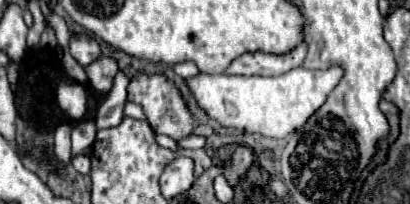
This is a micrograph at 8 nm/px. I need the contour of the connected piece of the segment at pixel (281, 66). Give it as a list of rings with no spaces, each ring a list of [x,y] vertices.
[[[303,39],[295,49],[283,55],[275,53],[263,53],[263,51],[251,51],[243,53],[237,59],[231,61],[231,65],[225,69],[227,75],[283,75],[295,67],[303,65],[303,59],[307,55],[307,41]]]

